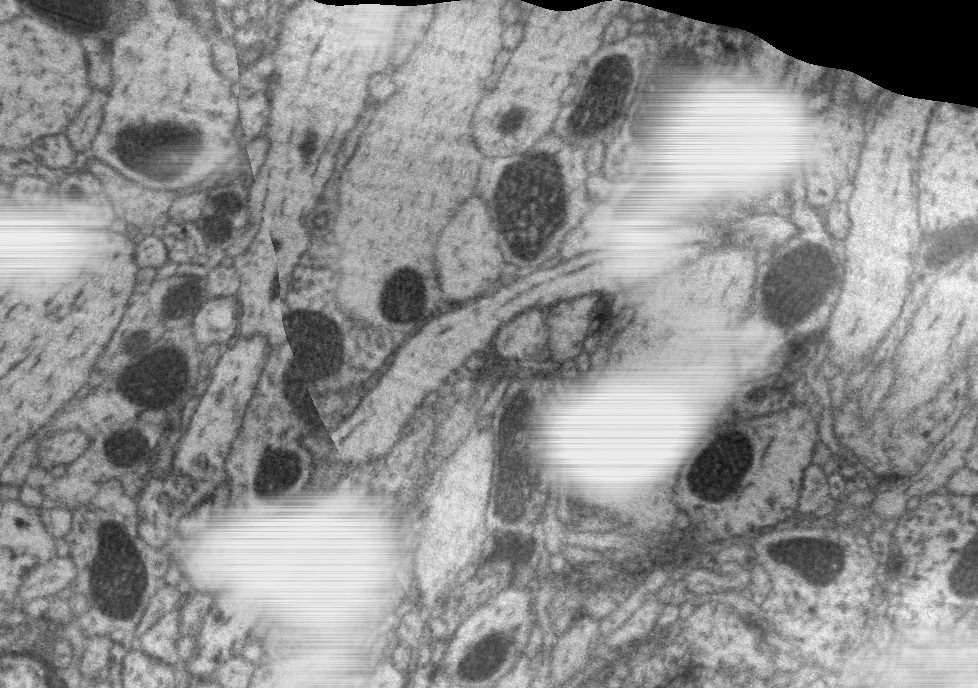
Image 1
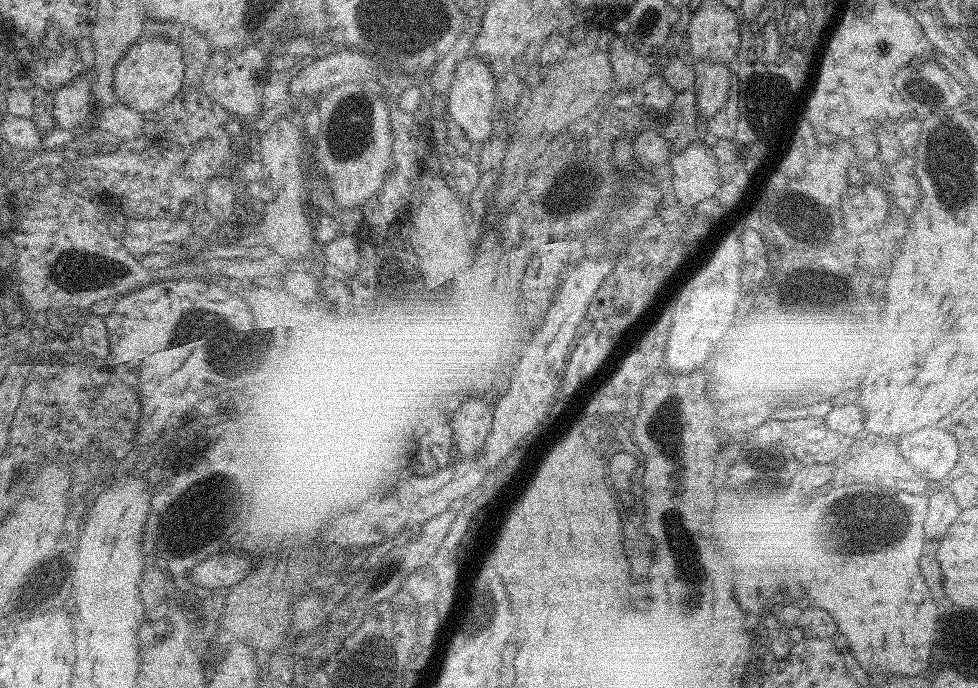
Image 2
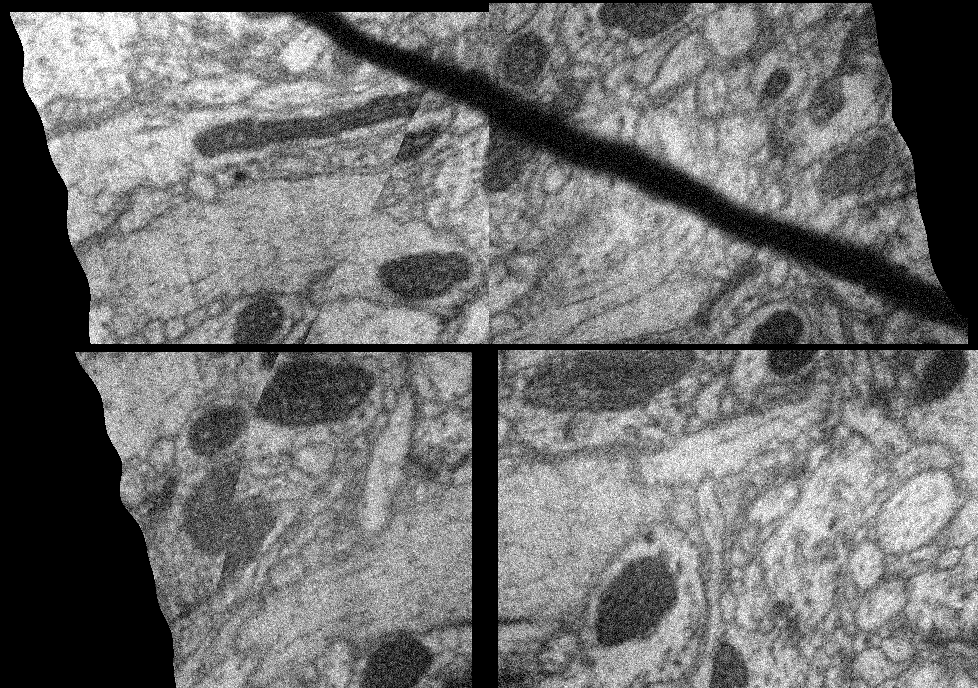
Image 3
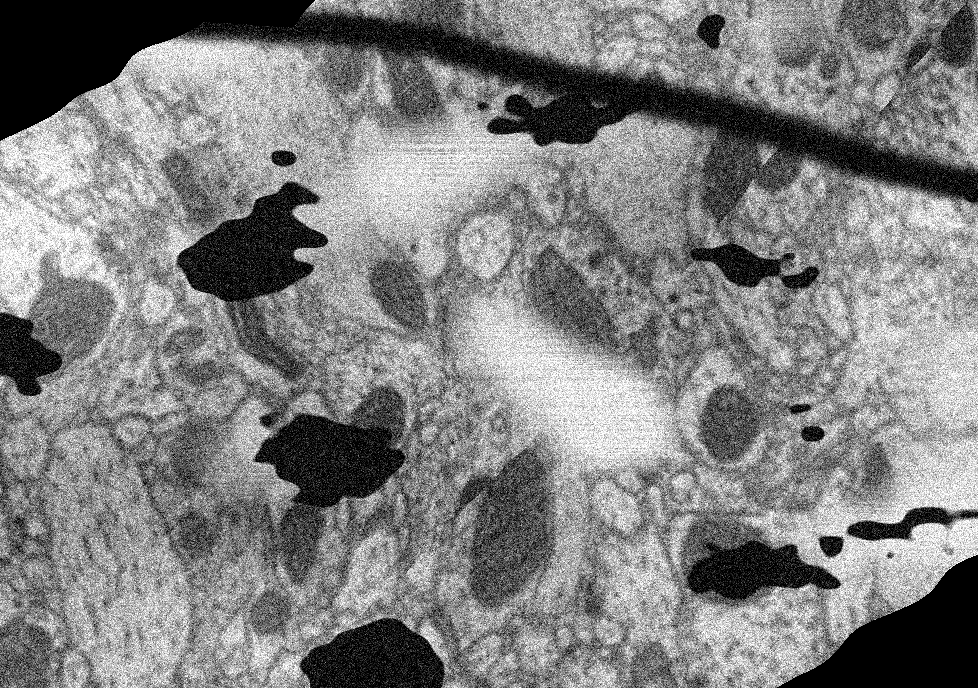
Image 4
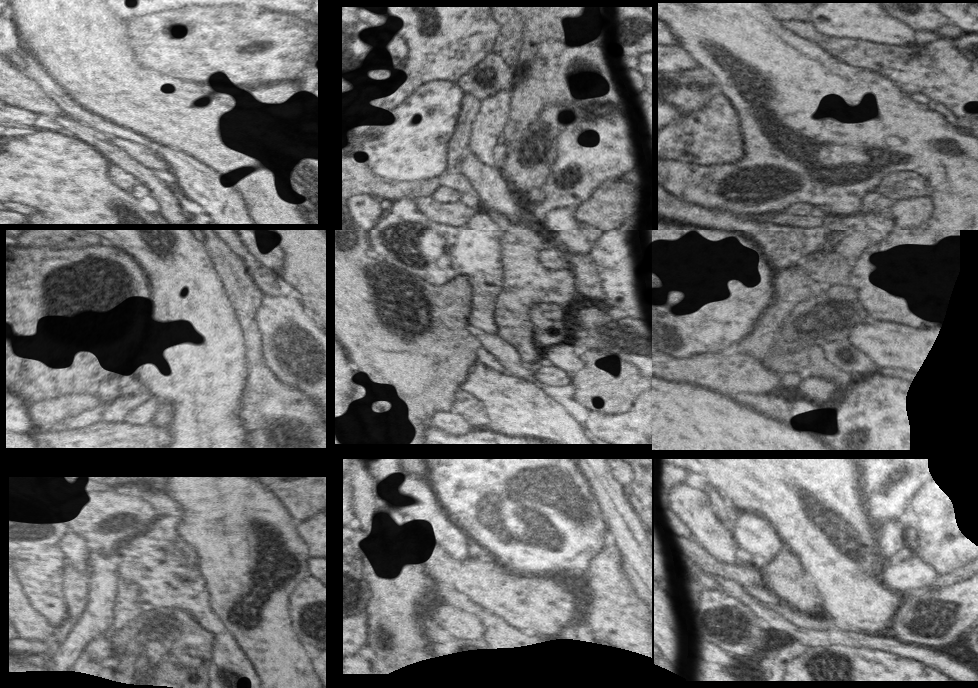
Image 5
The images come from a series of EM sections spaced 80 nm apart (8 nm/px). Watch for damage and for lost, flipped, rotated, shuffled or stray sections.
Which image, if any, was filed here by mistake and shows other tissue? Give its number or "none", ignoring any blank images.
5

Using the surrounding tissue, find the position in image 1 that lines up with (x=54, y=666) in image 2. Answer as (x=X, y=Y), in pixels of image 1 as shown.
(x=938, y=169)

